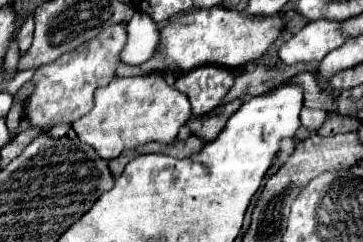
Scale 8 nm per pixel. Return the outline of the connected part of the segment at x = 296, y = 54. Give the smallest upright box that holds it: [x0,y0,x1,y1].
[278,18,346,64]

